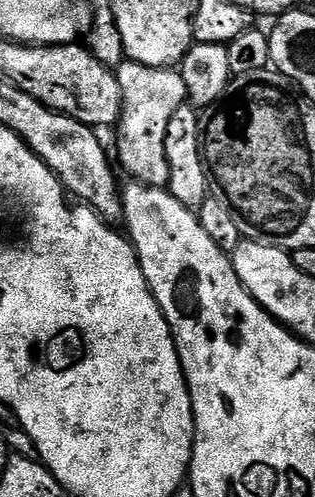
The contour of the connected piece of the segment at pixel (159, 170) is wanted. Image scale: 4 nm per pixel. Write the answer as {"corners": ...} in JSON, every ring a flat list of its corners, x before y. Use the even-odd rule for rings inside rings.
{"corners":[[126,59,116,65,115,73,122,90,121,117,115,125,116,163,121,163,126,174,136,183,146,184,148,188,165,188,169,183,167,126,171,122,171,114,175,114,175,110,186,103,187,86,176,67,143,66]]}

